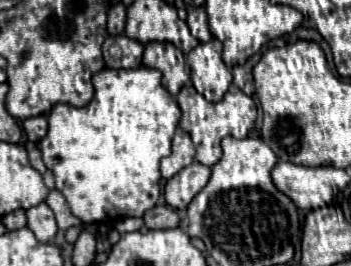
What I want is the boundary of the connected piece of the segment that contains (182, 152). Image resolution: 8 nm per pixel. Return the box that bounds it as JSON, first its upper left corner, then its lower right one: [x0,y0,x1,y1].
[161,128,195,178]

